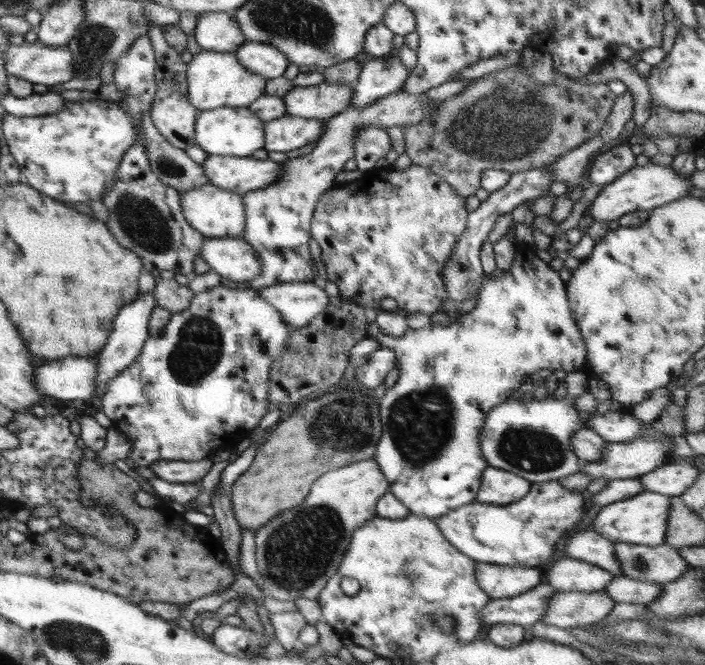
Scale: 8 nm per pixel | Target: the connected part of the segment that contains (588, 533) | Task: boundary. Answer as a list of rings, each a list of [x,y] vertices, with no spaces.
[[[577,530],[568,536],[564,546],[564,554],[568,558],[576,558],[590,562],[621,576],[615,555],[615,543],[593,530]]]

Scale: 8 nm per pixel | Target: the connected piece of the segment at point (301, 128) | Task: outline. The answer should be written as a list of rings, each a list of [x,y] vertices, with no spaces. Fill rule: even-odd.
[[[284,115],[265,122],[264,149],[268,153],[297,151],[316,144],[323,132],[321,119]]]

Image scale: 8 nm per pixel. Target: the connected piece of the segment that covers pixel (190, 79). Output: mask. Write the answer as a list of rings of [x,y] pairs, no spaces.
[[[203,49],[193,55],[193,59],[187,64],[187,99],[197,108],[198,114],[223,106],[247,107],[265,94],[264,89],[268,80],[246,70],[232,51],[218,52]]]

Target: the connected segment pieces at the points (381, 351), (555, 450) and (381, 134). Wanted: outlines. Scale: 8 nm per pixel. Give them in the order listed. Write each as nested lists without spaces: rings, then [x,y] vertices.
[[[380,346],[361,365],[355,368],[356,382],[360,382],[368,388],[376,388],[384,383],[386,374],[390,370],[397,369],[397,358],[394,350]]]
[[[550,395],[545,399],[534,399],[528,403],[506,400],[486,413],[486,422],[479,430],[480,452],[490,467],[510,471],[512,474],[529,480],[532,484],[556,481],[570,474],[576,474],[581,469],[584,460],[577,458],[573,453],[569,440],[574,431],[586,428],[577,413],[575,399],[568,396],[558,399]]]
[[[366,125],[355,132],[354,158],[357,170],[366,172],[375,168],[376,161],[386,157],[393,148],[386,129]]]

